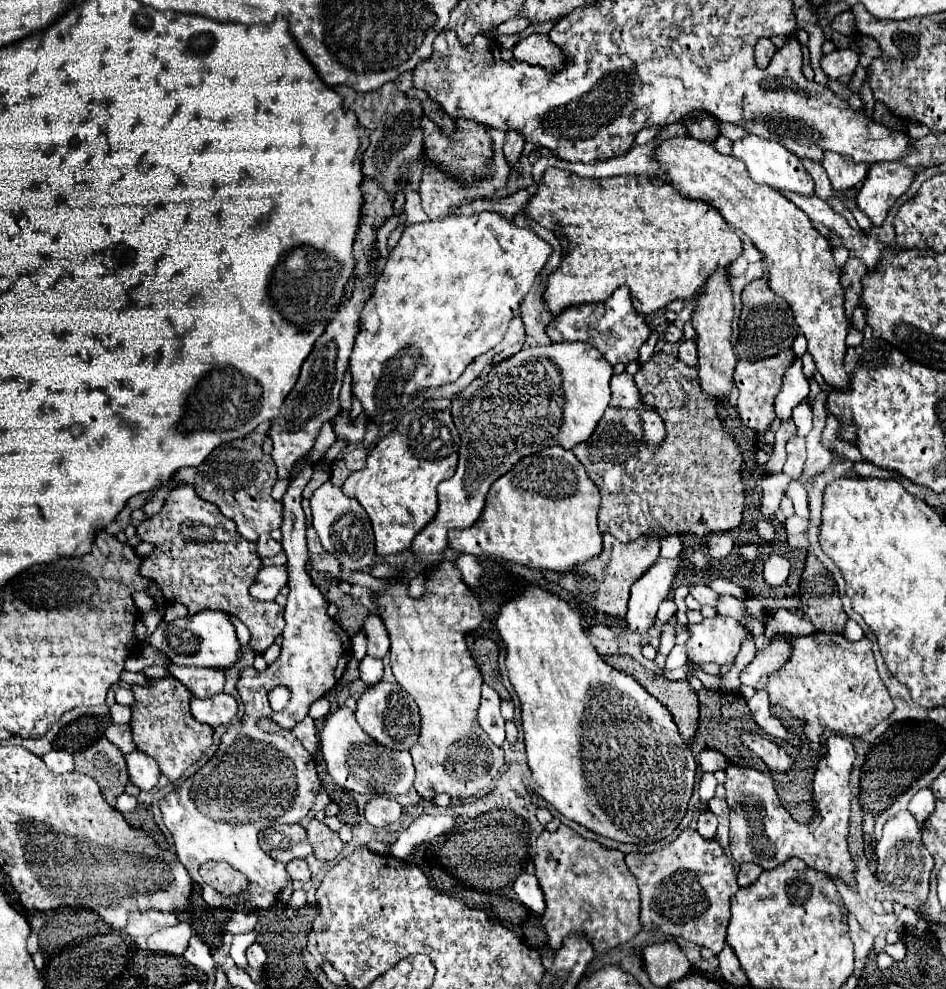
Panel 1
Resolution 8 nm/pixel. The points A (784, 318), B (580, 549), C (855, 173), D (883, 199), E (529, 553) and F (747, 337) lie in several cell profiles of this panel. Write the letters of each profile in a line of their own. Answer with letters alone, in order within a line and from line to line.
A F
B E
C
D

